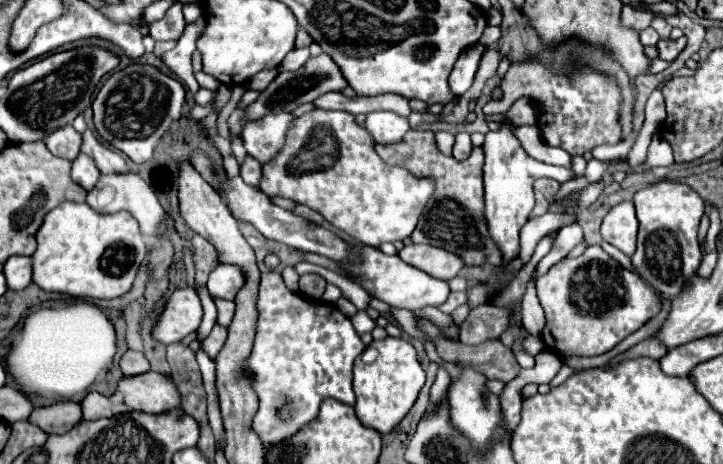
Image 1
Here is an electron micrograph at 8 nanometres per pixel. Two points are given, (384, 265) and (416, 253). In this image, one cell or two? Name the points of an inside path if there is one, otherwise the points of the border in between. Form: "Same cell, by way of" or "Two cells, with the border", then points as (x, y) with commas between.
Two cells, with the border (398, 254), (407, 264), (426, 272), (429, 276), (448, 281)

